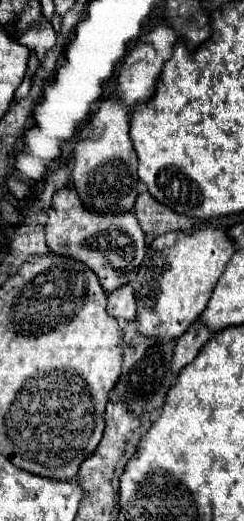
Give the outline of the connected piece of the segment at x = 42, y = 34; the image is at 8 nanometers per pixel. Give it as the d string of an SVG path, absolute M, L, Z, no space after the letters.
M40 16L40 24L36 24L36 28L28 28L28 32L20 34L18 42L36 50L38 60L42 62L46 52L56 44L56 32L54 32L52 24L48 22L48 18Z

